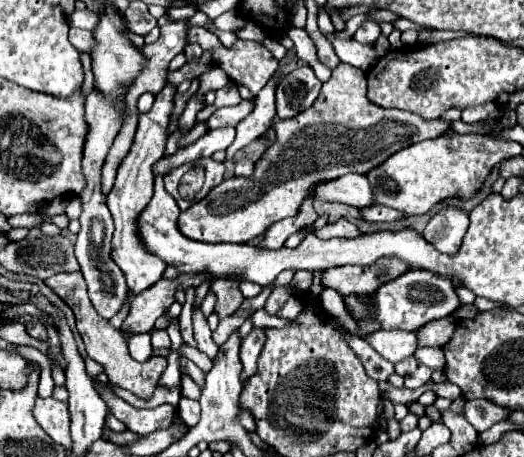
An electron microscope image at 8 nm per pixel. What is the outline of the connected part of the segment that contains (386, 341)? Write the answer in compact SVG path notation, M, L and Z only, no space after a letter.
M376 330L366 334L364 340L392 364L412 356L418 346L416 334L402 330Z

